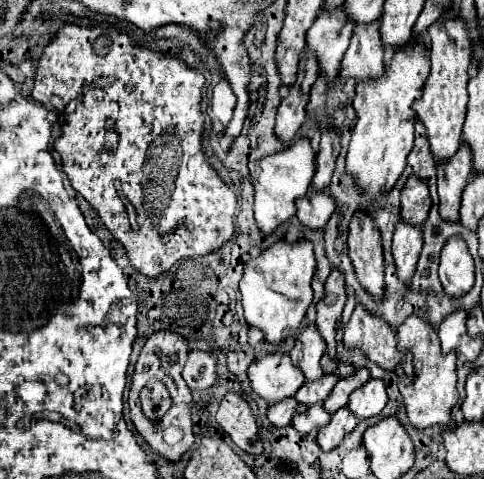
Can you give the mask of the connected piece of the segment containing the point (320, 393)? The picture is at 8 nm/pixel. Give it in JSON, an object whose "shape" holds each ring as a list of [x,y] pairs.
{"shape":[[[330,373],[330,375],[322,375],[320,379],[316,381],[306,381],[298,393],[294,395],[298,403],[304,403],[304,405],[314,405],[316,401],[324,401],[328,397],[328,393],[332,391],[332,387],[336,385],[338,381],[338,375],[336,373]]]}

